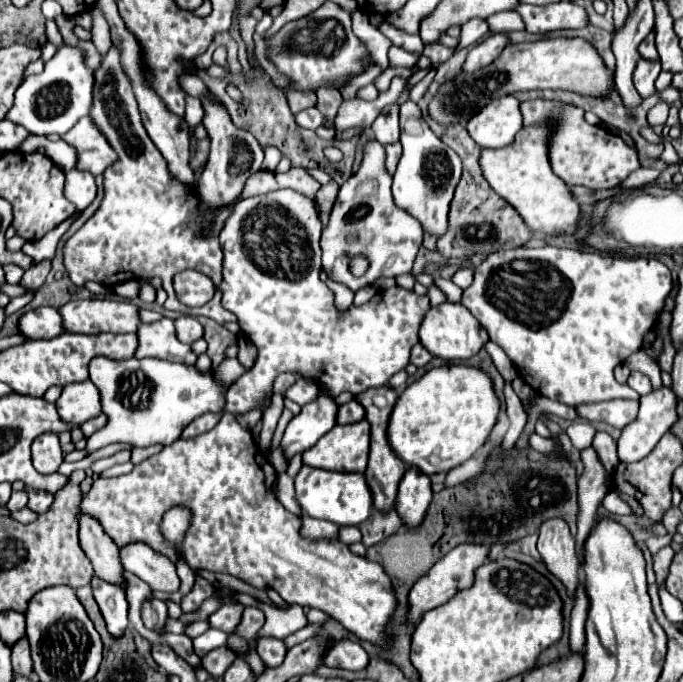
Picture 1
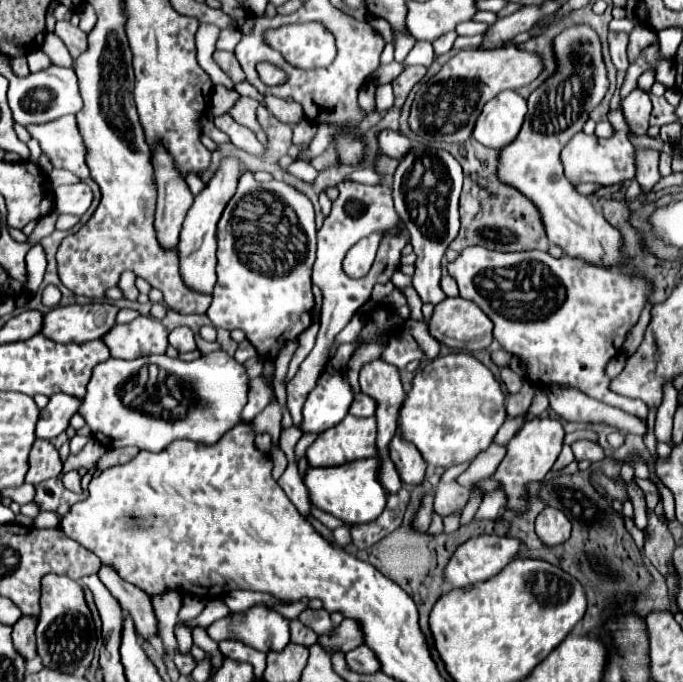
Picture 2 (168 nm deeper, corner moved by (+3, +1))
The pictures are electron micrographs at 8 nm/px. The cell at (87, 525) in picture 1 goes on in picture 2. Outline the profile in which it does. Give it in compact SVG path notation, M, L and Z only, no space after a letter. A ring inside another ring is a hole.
M101 565L97 575L103 581L103 585L111 591L111 595L121 603L121 607L133 617L137 633L145 639L149 639L151 635L157 635L157 619L153 613L151 597L145 595L145 591L121 579L111 565Z

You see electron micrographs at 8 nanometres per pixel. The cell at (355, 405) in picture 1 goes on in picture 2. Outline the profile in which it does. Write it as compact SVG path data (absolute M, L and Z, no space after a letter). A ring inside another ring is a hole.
M363 393L355 395L351 407L349 407L349 413L353 417L371 417L375 413L375 401Z

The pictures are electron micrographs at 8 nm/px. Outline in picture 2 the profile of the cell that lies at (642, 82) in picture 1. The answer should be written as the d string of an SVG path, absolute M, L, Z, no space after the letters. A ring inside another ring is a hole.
M637 87L623 99L623 115L633 133L647 135L649 113L651 113L651 99L645 89Z

